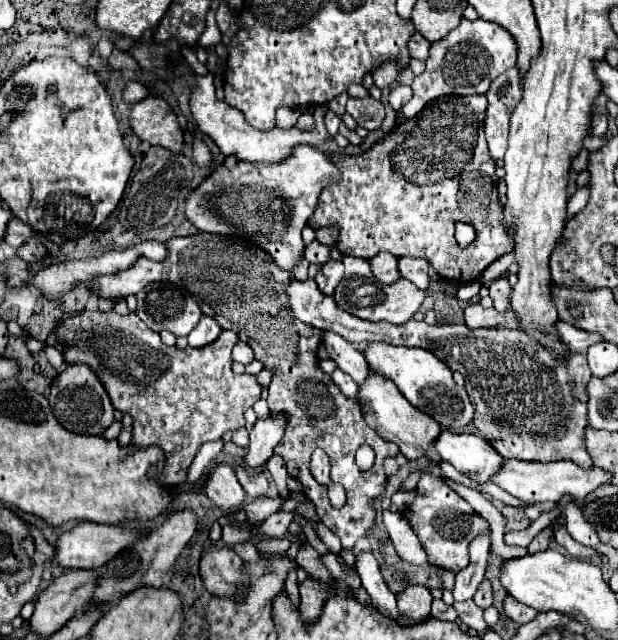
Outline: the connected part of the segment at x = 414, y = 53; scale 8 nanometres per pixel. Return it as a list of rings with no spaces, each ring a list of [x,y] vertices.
[[[415,32],[411,38],[409,38],[409,42],[407,42],[407,48],[409,48],[409,54],[411,54],[411,58],[417,58],[417,60],[427,60],[427,56],[429,56],[429,42],[419,34],[419,32]]]

